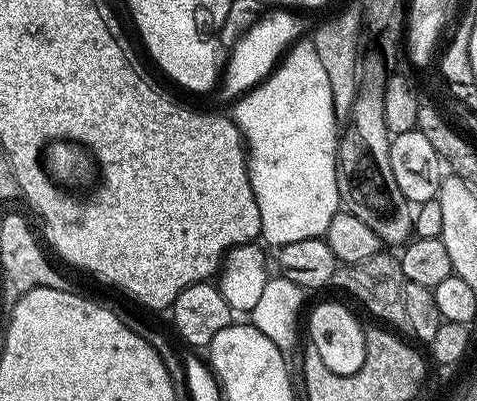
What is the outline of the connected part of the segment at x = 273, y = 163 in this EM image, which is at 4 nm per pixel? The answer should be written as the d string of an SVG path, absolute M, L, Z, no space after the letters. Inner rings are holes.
M300 39L292 44L271 73L256 87L240 96L233 106L233 120L243 134L247 150L247 174L257 199L257 207L261 211L262 240L267 240L274 247L282 247L297 243L300 239L323 237L333 215L341 209L335 174L337 122L328 72L314 50L313 41Z

